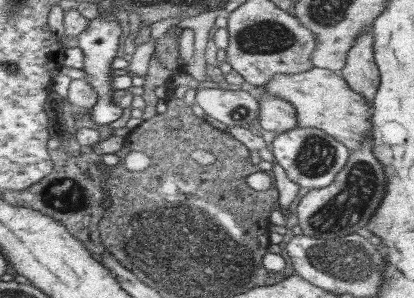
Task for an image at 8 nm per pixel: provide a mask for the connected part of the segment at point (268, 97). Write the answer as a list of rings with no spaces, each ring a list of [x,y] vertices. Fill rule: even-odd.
[[[269,92],[261,95],[258,119],[260,125],[267,132],[276,131],[281,133],[297,126],[295,106],[289,100],[269,94]]]

